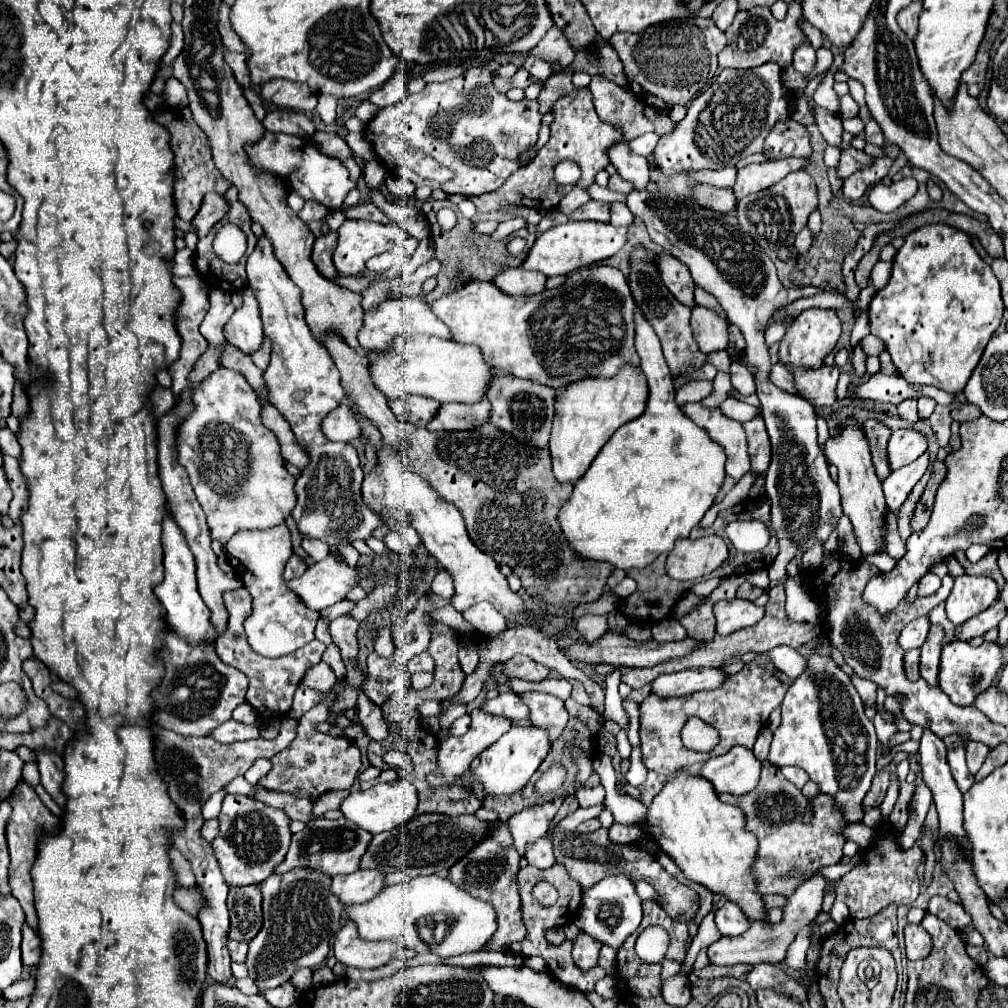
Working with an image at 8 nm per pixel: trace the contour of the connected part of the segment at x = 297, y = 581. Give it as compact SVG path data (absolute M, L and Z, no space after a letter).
M327 556L321 562L311 564L301 576L285 580L285 586L297 594L297 598L315 612L333 606L343 600L353 584L361 584L363 578L373 578L373 572L349 568L343 562L337 562L335 556Z

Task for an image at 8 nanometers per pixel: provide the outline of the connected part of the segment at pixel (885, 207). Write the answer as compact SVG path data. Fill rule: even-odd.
M903 178L899 182L893 182L889 186L885 186L883 182L875 184L869 190L869 204L877 210L877 212L891 212L893 208L899 208L901 204L905 204L909 198L913 198L917 192L917 182L915 178Z

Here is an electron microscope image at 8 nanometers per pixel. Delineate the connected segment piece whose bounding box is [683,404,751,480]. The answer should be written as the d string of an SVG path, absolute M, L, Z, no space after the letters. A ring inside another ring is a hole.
M683 404L683 412L725 450L725 472L731 478L739 480L749 472L751 464L747 454L747 438L739 422L725 418L719 410L707 410L701 404Z

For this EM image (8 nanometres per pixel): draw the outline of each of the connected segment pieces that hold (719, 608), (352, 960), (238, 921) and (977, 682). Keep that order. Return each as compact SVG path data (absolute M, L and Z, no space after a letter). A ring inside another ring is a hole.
M735 598L731 602L727 602L727 600L717 602L713 606L713 614L717 620L717 634L729 636L731 632L757 624L763 618L765 608L759 608L749 600Z
M347 920L343 928L335 934L333 942L333 952L337 960L345 966L355 966L355 968L379 968L387 962L391 962L393 952L397 950L397 944L391 940L361 940L357 926L353 920Z
M253 884L243 888L231 888L227 898L227 908L229 908L229 920L231 920L229 938L251 942L263 924L259 886Z
M949 642L943 646L941 664L939 664L939 688L951 698L953 704L971 706L975 696L989 688L1001 668L1001 648L995 642L983 642L973 648L967 642Z

